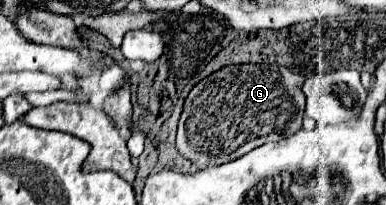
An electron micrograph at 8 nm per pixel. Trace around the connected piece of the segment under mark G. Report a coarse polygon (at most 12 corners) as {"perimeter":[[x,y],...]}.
{"perimeter":[[237,64],[185,100],[179,154],[197,170],[295,134],[303,76]]}

